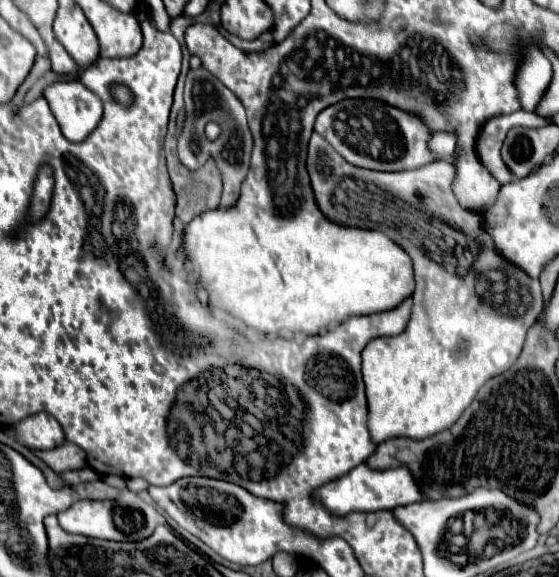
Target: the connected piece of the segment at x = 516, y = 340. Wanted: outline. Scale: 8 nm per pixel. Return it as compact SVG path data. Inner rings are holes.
M313 133L309 141L307 169L317 205L331 221L347 227L379 229L403 247L415 265L417 287L413 293L411 319L405 331L393 337L377 337L363 349L363 381L367 389L369 431L373 441L383 443L391 437L425 439L433 433L449 429L469 407L477 391L517 361L523 349L525 333L543 309L539 281L525 275L525 271L519 271L513 263L499 255L481 213L467 211L457 203L457 197L451 191L455 179L455 169L451 165L443 165L439 161L421 169L397 173L361 169L341 159L325 137ZM411 325L419 331L411 331Z

